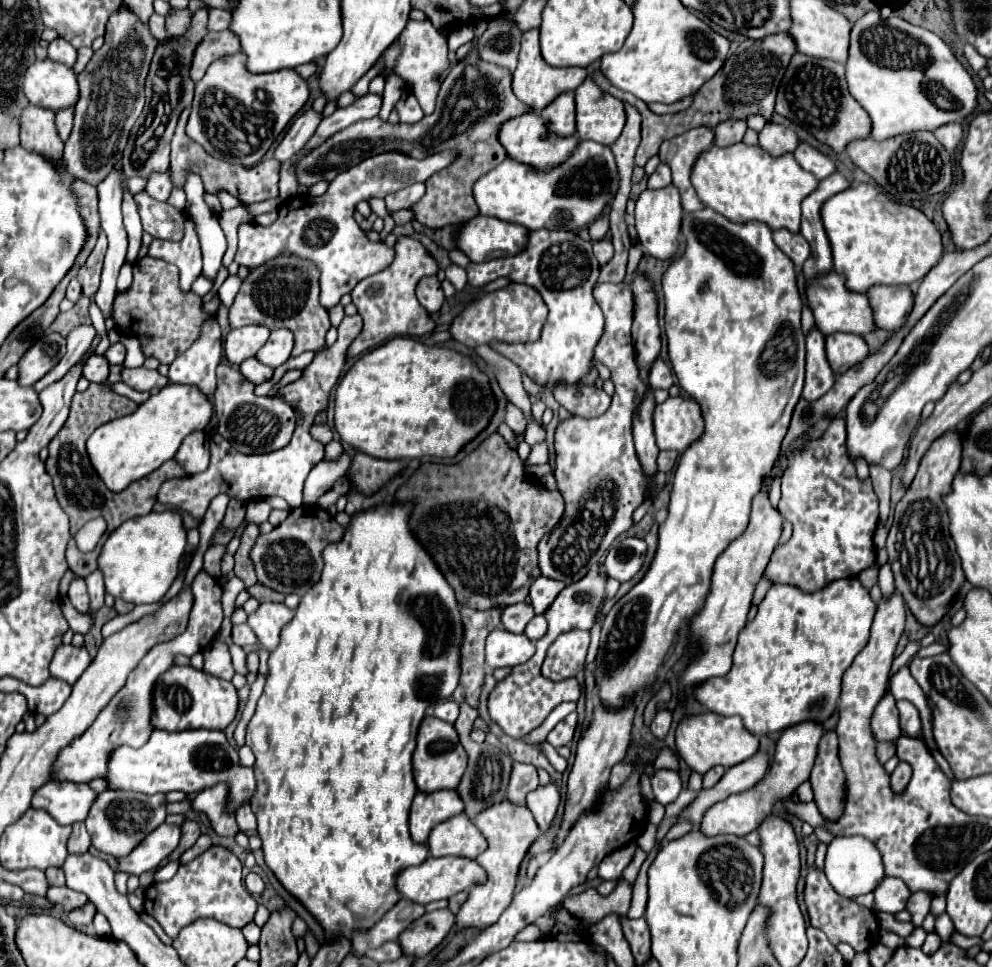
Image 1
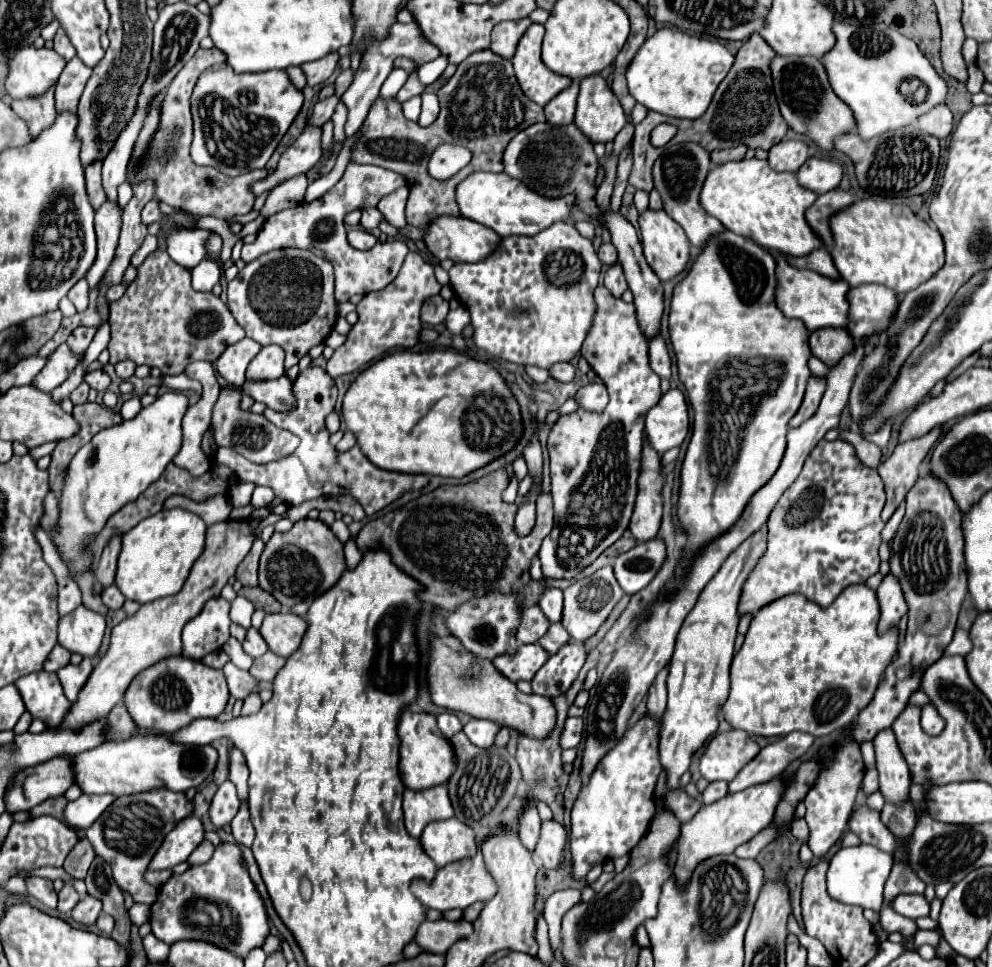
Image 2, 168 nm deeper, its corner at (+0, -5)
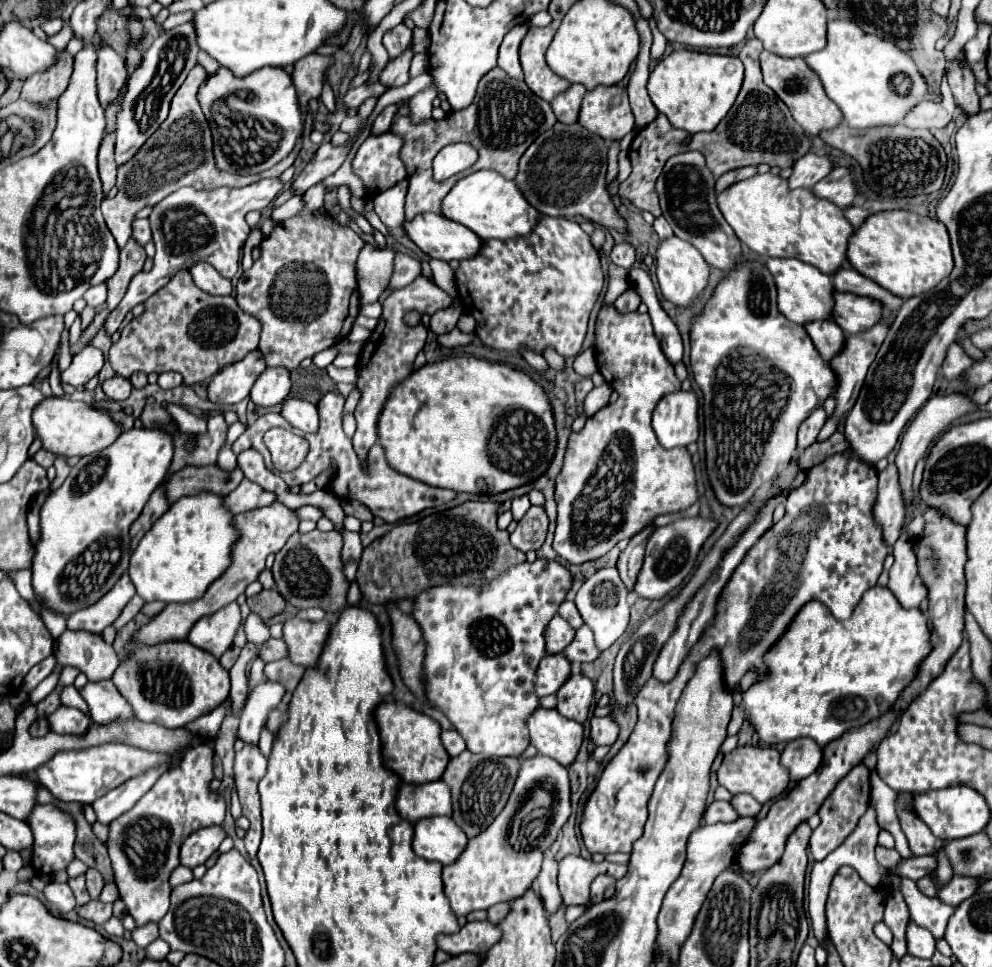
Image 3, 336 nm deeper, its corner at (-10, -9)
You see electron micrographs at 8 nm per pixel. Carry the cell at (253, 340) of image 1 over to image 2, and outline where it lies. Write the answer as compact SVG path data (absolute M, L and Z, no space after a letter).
M244 338L232 346L228 346L222 356L216 360L216 370L220 376L226 378L232 386L242 386L244 372L250 364L250 360L260 352L260 344L256 344L252 338Z

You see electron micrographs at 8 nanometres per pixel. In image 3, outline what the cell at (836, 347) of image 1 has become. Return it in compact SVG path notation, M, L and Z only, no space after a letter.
M814 320L814 324L804 324L816 350L824 360L832 360L844 346L844 332L832 320Z

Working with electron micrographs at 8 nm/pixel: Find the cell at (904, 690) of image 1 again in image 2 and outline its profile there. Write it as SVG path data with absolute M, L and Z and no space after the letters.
M932 704L922 706L920 724L924 726L924 732L930 734L930 736L938 736L944 730L944 720L942 720L942 716L936 712L936 708Z

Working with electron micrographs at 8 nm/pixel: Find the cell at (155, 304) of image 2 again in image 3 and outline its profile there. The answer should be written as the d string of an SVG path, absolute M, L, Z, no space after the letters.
M188 270L160 288L146 302L146 312L134 318L124 330L118 344L112 344L108 362L116 374L130 378L134 372L180 372L184 384L206 382L224 366L242 360L258 348L260 324L256 316L242 312L232 296L210 296L202 292Z

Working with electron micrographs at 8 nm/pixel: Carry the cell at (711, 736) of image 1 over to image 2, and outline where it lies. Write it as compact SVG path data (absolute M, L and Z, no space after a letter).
M744 730L718 732L698 758L700 774L708 782L730 782L758 752L760 746Z

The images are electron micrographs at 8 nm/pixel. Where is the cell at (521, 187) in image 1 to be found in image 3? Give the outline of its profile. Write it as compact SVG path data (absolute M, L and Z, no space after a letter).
M478 170L474 174L464 176L464 180L458 180L454 188L450 188L448 196L442 198L442 216L458 224L464 224L484 240L508 240L514 236L530 234L540 214L524 200L522 192L514 182L502 178L494 170Z

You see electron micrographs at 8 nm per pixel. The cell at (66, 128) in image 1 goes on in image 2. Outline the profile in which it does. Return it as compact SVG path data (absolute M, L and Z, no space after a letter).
M74 56L66 64L66 68L56 84L56 110L58 112L76 114L78 100L80 100L86 80L90 78L90 72L92 72L92 68L88 68L78 56Z

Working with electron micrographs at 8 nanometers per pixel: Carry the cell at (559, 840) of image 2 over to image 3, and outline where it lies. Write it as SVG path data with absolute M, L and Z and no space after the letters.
M566 856L560 862L560 874L558 874L558 886L564 898L566 906L584 906L588 910L592 906L590 900L590 882L598 876L608 872L618 880L626 874L626 866L616 866L616 864L594 864L586 862L582 856Z

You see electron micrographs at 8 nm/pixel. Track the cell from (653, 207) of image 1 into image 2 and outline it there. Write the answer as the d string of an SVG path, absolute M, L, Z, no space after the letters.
M646 208L638 218L644 256L656 276L664 282L680 274L690 258L690 246L684 230L662 210Z

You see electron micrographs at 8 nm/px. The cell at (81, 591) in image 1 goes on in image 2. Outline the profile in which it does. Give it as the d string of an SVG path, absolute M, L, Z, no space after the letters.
M78 606L74 612L60 618L58 644L82 656L96 656L104 638L104 630L106 620L102 614L86 606Z

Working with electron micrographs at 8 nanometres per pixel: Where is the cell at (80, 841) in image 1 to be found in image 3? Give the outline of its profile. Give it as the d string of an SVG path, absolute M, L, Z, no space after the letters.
M90 868L90 870L86 872L86 886L88 886L88 894L90 894L92 898L98 898L100 892L102 892L102 888L104 888L104 878L102 878L102 874L100 874L98 870Z

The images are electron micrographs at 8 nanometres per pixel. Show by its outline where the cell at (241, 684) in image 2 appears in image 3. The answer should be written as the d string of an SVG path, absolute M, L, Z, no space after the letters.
M264 682L252 690L240 720L238 740L242 740L244 744L258 744L260 730L264 726L268 712L280 704L284 692L286 690L278 682Z

